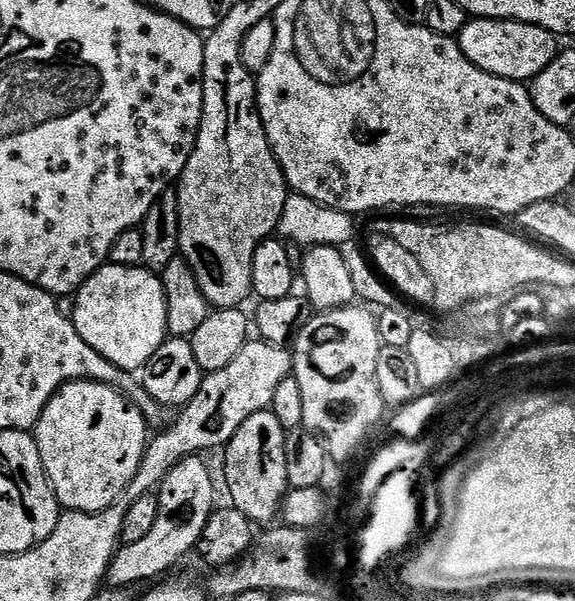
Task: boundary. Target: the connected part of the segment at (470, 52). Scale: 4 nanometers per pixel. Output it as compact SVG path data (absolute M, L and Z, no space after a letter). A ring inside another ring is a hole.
M473 18L459 35L461 51L471 64L483 68L500 78L512 82L528 83L559 53L558 35L547 32L535 24L514 22L504 18Z

